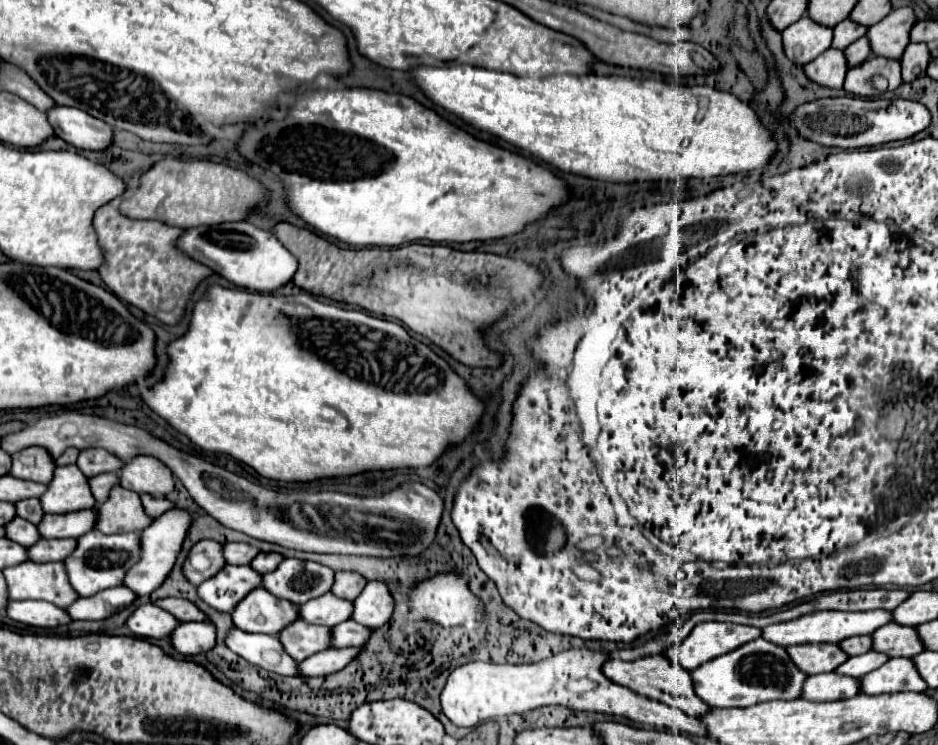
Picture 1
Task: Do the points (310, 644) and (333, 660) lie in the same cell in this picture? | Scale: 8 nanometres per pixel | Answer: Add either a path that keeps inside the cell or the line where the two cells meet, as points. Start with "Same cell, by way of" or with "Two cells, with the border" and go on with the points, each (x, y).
Two cells, with the border (298, 663), (306, 660), (309, 656), (328, 651), (332, 647)

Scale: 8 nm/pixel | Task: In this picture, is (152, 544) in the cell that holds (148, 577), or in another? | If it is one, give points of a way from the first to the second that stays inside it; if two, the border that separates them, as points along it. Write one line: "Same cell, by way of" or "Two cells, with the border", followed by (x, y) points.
Same cell, by way of (153, 562)

